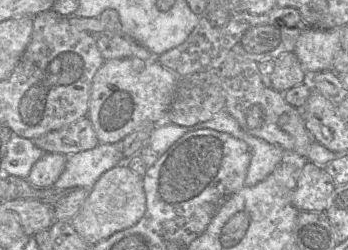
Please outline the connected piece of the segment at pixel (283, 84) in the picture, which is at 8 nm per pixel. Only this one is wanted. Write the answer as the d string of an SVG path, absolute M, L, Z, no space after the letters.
M294 52L283 53L275 58L271 86L276 91L284 93L292 87L309 82L309 79L310 74Z

